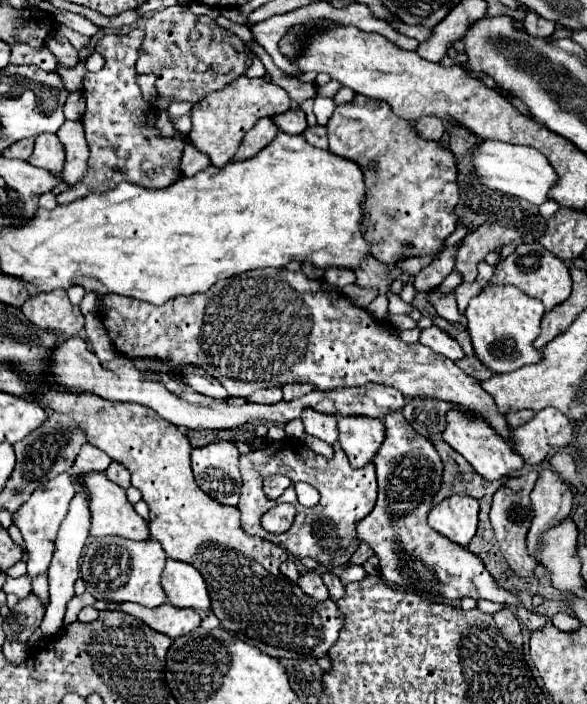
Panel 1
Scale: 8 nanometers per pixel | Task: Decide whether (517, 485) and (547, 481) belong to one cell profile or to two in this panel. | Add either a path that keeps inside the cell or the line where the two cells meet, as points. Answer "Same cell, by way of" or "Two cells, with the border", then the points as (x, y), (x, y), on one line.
Two cells, with the border (535, 557), (530, 556), (528, 552), (527, 535), (535, 516), (529, 495), (536, 485), (538, 474)

